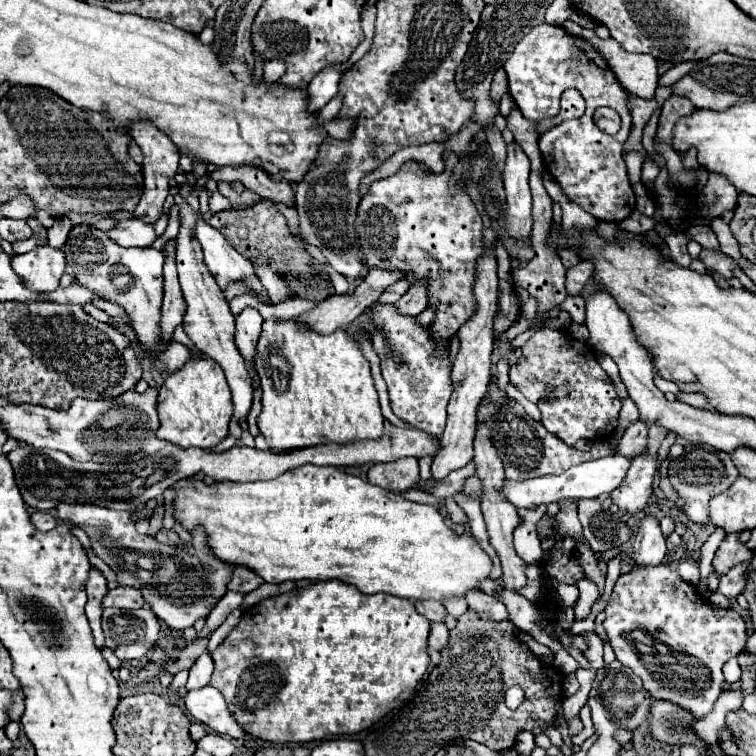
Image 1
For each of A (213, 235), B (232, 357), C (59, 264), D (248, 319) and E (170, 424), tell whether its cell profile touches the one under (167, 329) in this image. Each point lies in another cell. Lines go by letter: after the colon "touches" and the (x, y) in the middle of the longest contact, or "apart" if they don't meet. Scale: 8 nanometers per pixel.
A: apart
B: touches (179, 284)
C: apart
D: apart
E: apart

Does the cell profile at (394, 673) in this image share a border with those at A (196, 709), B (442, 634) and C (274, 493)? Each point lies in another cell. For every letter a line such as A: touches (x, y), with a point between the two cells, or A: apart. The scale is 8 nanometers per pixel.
A: touches (229, 709)
B: touches (428, 634)
C: touches (366, 593)

